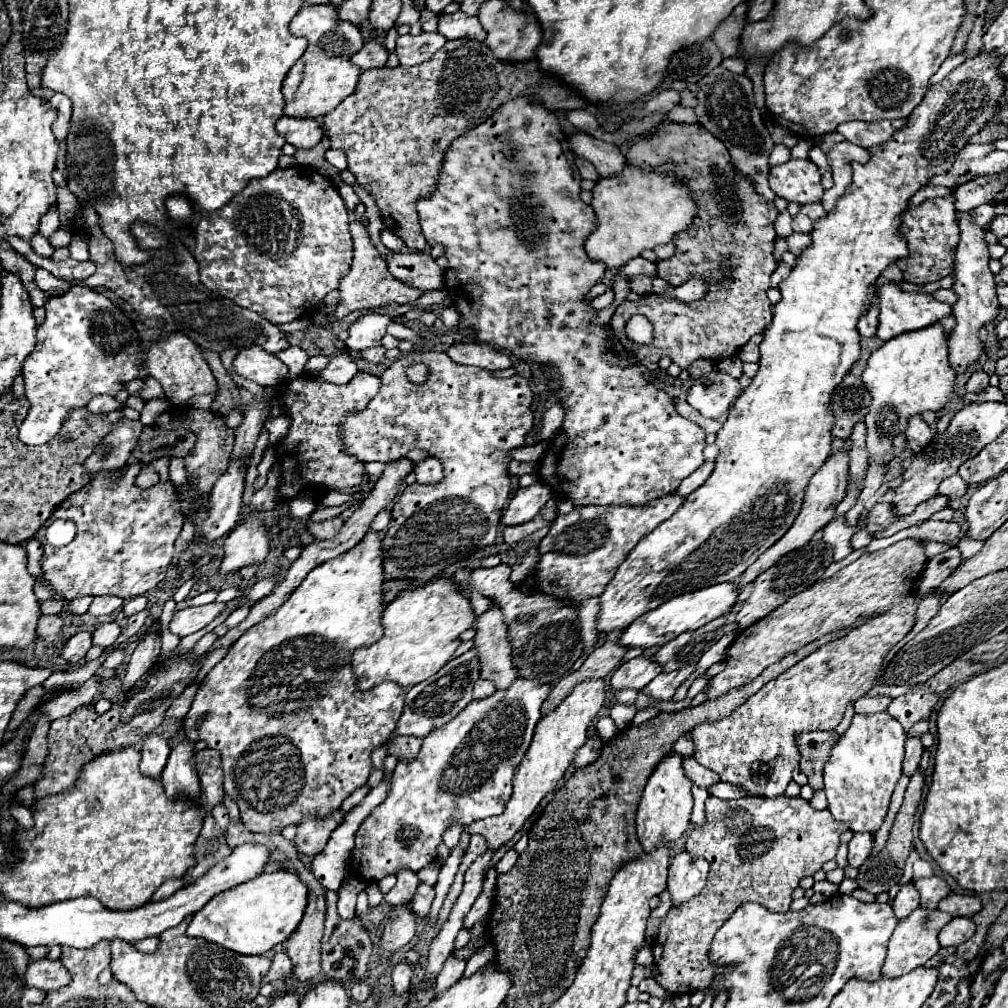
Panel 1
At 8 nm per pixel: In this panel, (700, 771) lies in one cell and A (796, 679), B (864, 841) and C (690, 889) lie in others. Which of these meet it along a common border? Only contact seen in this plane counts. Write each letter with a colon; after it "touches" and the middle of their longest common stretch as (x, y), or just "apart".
A: touches (706, 767)
B: apart
C: apart

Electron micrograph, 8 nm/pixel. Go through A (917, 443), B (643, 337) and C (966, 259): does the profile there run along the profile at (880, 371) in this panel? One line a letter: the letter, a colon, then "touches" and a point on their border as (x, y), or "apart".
A: touches (908, 421)
B: apart
C: touches (947, 355)

